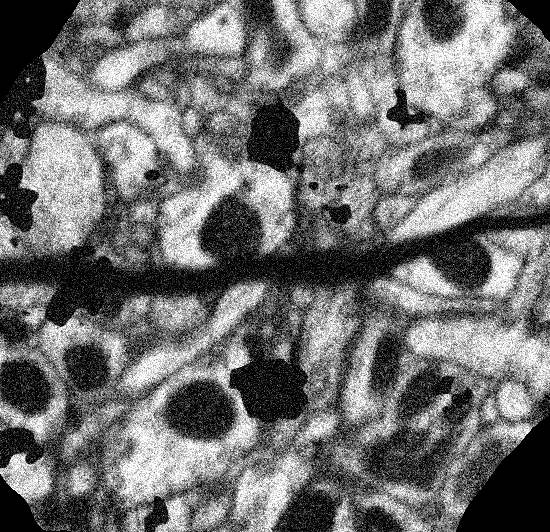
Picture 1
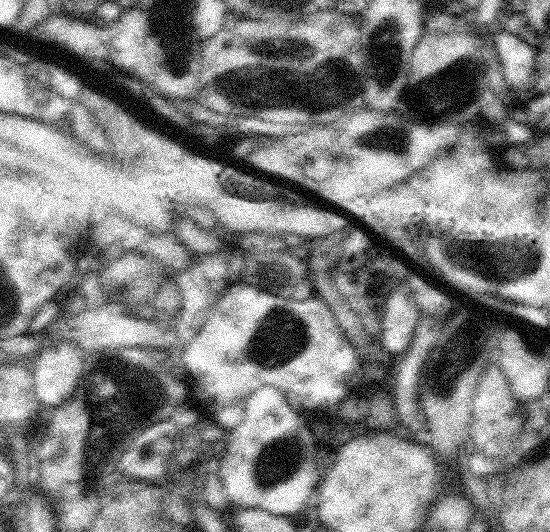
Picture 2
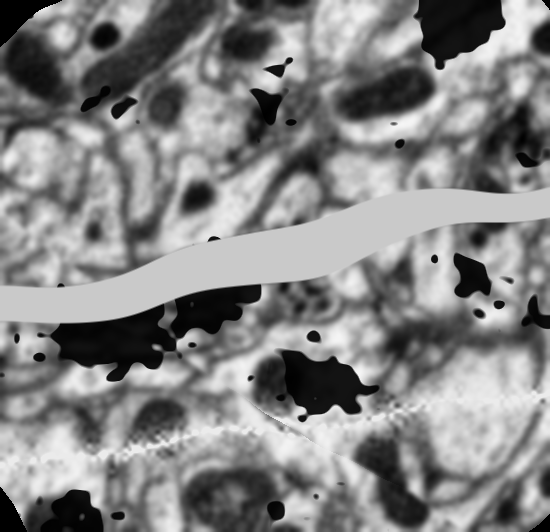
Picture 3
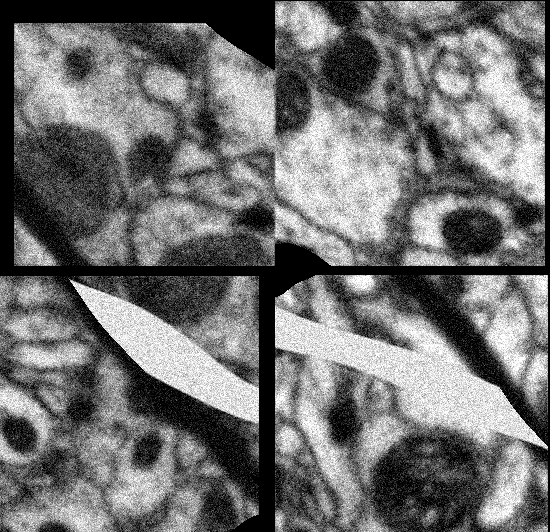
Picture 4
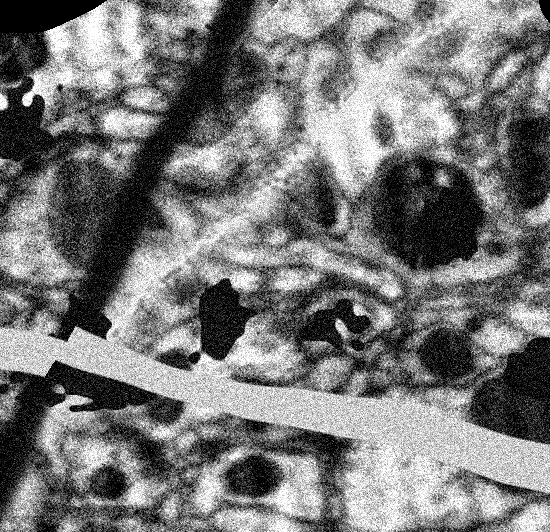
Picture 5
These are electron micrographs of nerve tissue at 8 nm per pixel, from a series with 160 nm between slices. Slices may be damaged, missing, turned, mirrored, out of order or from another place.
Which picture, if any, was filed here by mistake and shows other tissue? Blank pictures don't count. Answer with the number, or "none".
none

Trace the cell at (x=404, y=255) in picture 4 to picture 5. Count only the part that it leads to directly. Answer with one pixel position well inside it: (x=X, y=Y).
(x=258, y=526)

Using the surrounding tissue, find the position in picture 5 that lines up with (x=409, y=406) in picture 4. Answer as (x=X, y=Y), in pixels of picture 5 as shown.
(x=472, y=149)

